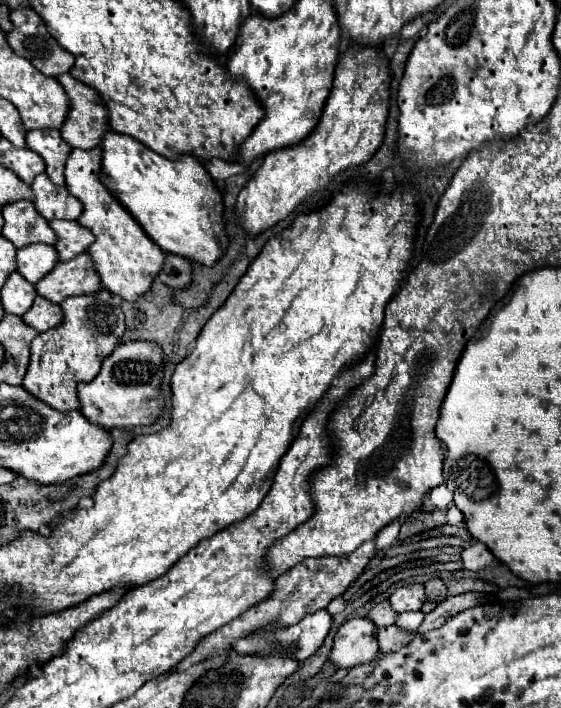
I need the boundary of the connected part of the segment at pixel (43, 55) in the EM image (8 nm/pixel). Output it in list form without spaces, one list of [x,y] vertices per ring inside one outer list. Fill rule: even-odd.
[[[16,8],[16,10],[12,10],[12,12],[10,12],[10,22],[14,24],[12,32],[6,34],[10,48],[12,48],[18,56],[30,60],[32,66],[38,68],[42,74],[56,78],[58,74],[64,74],[64,72],[68,72],[68,70],[72,68],[74,56],[72,56],[70,52],[66,52],[64,48],[60,48],[60,44],[48,34],[44,22],[40,20],[40,16],[38,16],[32,8]]]

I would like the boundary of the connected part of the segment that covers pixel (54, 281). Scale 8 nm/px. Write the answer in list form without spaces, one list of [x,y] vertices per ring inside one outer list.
[[[84,252],[68,262],[58,262],[34,286],[42,298],[46,298],[54,304],[60,304],[68,296],[96,292],[100,288],[100,278],[94,270],[90,256]]]

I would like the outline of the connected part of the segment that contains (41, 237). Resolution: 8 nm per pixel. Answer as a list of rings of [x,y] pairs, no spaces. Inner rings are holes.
[[[18,200],[12,204],[6,204],[2,208],[4,214],[4,226],[2,236],[10,240],[16,248],[24,248],[34,242],[54,244],[56,234],[48,226],[48,220],[44,220],[30,200]]]

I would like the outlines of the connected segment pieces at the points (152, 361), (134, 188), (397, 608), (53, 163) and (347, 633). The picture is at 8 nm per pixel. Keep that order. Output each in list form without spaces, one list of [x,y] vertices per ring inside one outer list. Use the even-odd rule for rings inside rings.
[[[126,342],[120,344],[102,364],[100,374],[92,382],[78,384],[78,400],[80,412],[88,422],[110,430],[110,428],[126,428],[126,426],[146,426],[152,424],[162,410],[160,382],[164,374],[162,352],[156,344],[150,342]],[[146,370],[146,384],[144,384]]]
[[[108,130],[102,138],[101,169],[102,184],[122,200],[122,206],[164,252],[196,260],[204,266],[212,266],[224,254],[222,196],[194,156],[180,154],[180,158],[168,160],[142,142]]]
[[[406,584],[390,596],[392,610],[398,614],[408,612],[408,610],[420,610],[424,602],[426,602],[426,598],[424,598],[424,586],[422,584]]]
[[[28,130],[26,132],[26,146],[32,152],[38,152],[38,156],[42,156],[42,160],[46,162],[46,174],[48,174],[48,178],[56,186],[64,186],[64,160],[68,158],[68,152],[72,148],[60,138],[60,132],[58,130]]]
[[[352,618],[344,622],[336,636],[332,650],[328,654],[328,664],[336,670],[352,670],[362,664],[370,664],[378,656],[376,626],[368,618]]]

